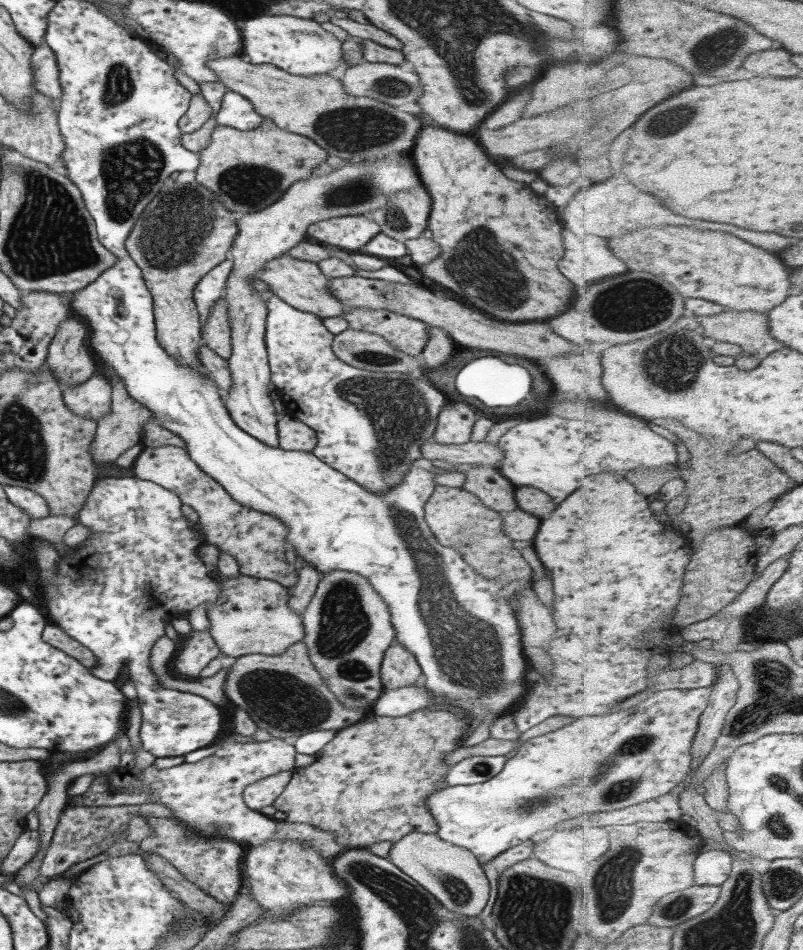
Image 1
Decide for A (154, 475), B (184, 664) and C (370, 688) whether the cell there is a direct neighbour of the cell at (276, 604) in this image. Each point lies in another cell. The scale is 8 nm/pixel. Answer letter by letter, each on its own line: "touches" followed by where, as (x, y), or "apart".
A: touches (270, 580)
B: touches (214, 642)
C: touches (302, 627)

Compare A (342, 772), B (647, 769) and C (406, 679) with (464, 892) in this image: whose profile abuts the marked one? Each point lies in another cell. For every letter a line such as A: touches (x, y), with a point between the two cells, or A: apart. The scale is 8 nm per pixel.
A: touches (413, 832)
B: touches (459, 846)
C: apart

